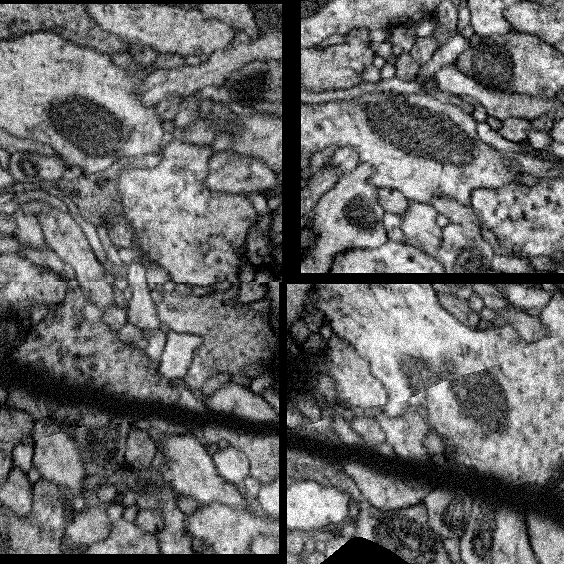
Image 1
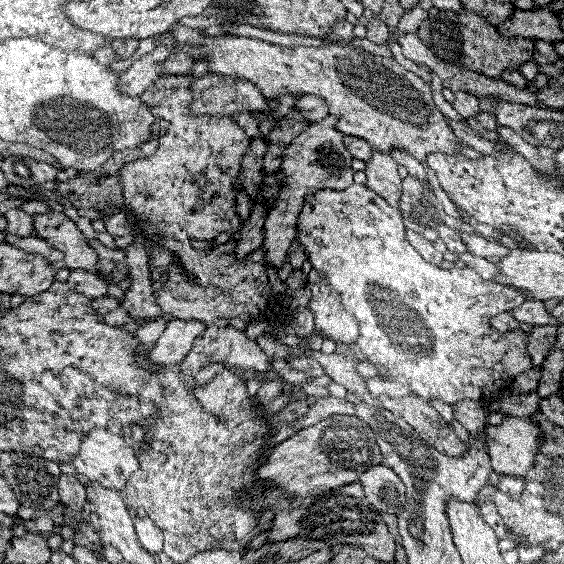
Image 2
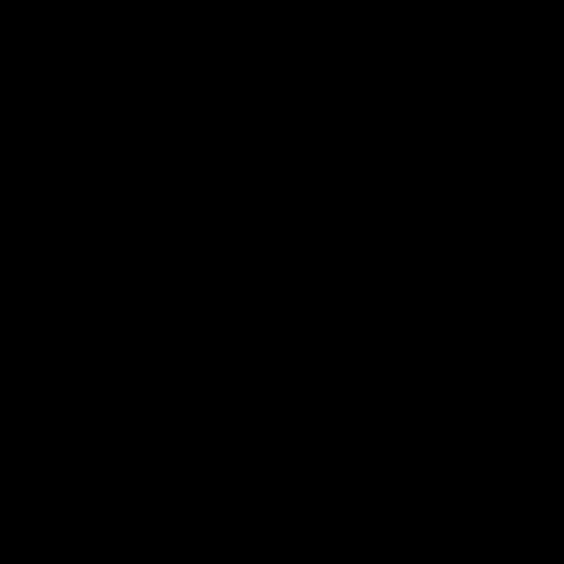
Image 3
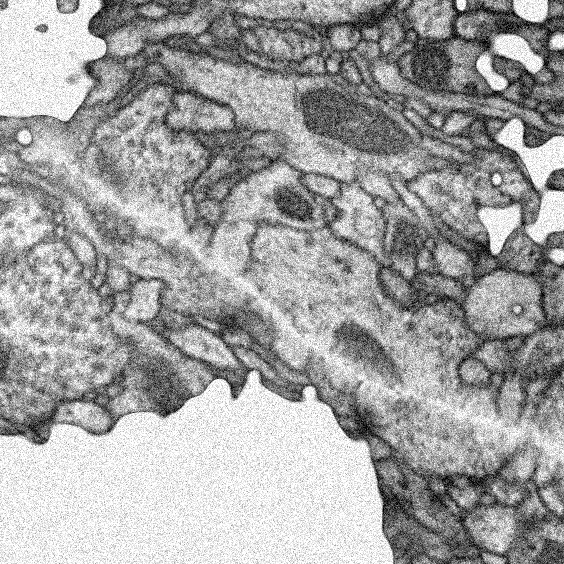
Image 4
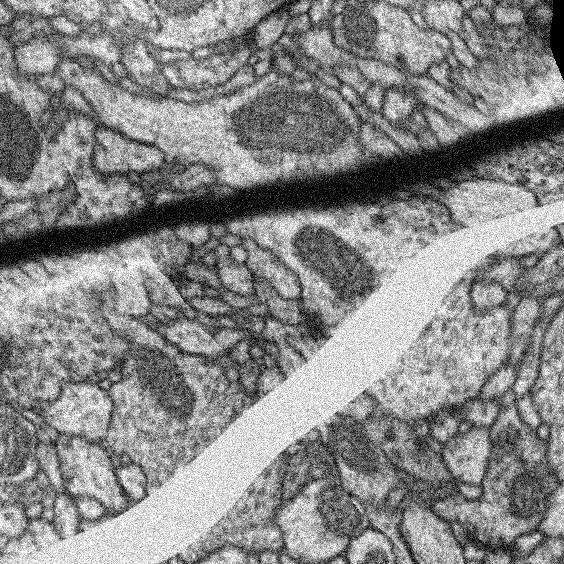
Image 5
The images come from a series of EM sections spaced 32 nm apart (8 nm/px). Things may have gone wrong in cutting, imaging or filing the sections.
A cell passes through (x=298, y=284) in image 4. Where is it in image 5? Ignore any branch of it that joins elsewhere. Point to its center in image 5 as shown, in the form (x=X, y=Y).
(x=367, y=274)

